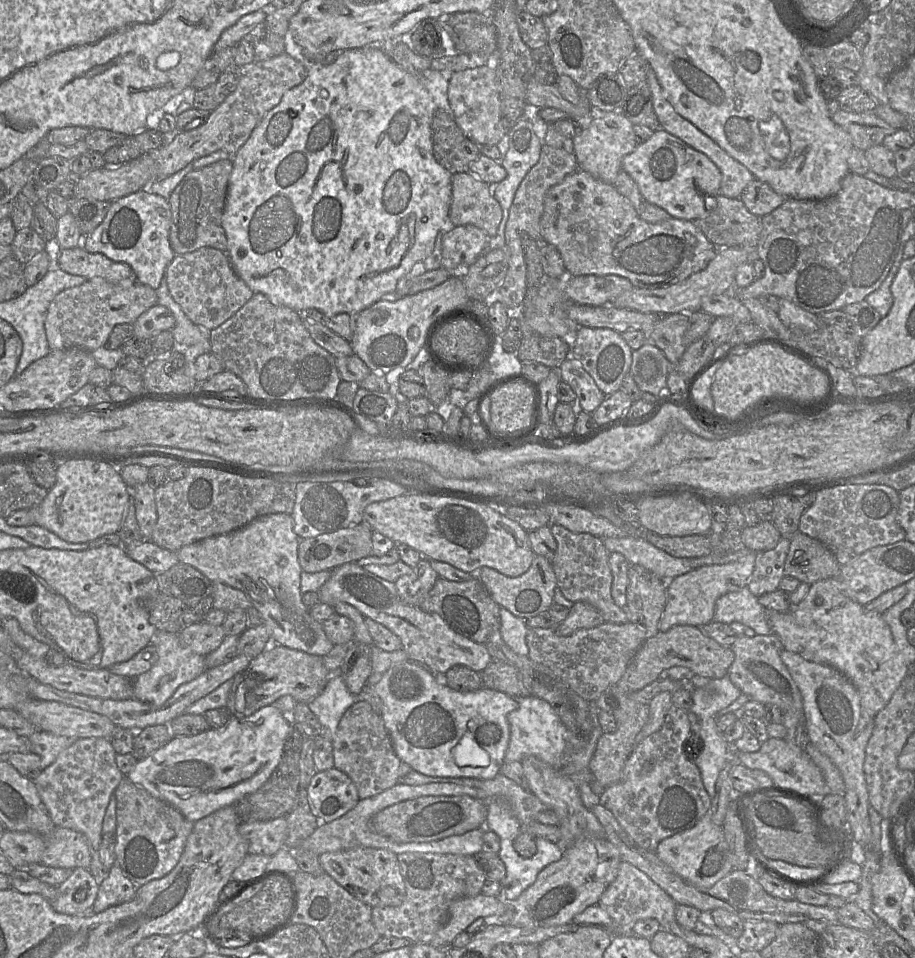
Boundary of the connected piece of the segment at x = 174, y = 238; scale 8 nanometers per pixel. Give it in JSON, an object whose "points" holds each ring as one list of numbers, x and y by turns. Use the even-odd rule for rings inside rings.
{"points":[[231,158,221,159,187,173,169,197,171,208,170,244,177,254,193,252,201,247,213,247,226,252,228,241,222,225,228,183,233,170]]}

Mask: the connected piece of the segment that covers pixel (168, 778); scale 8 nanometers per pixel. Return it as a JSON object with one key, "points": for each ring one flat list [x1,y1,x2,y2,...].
{"points":[[268,705,250,716,232,717,224,727,210,728,195,736,173,737,166,745,137,761,126,777,152,796,175,807,187,820,195,823,258,790,279,764,292,728,293,724,277,707]]}

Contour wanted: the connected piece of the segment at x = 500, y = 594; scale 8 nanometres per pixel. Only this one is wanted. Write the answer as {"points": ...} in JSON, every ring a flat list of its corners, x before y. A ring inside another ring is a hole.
{"points":[[535,554,529,569,518,577,503,575,487,566,479,568,477,577,500,607,504,607,513,615,524,620,549,610,554,603,554,591,557,587,556,576,552,563,541,555]]}

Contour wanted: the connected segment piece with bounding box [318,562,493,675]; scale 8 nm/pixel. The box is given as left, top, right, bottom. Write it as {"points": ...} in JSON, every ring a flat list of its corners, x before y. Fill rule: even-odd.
{"points":[[349,562,332,570,330,578,318,591,321,603,334,607,344,602,355,607,364,617,382,624,402,642,409,660,444,675,450,668,463,665,481,673,493,660,484,644,456,633,438,614,427,613,419,606,405,604,398,595,395,583,386,581,357,562]]}

